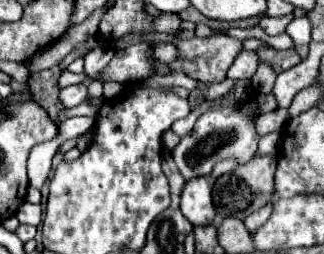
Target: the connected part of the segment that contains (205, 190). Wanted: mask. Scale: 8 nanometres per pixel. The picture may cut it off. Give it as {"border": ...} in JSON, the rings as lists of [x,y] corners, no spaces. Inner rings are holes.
{"border":[[[205,176],[187,180],[181,192],[181,212],[191,224],[211,224],[215,220],[211,182]]]}

